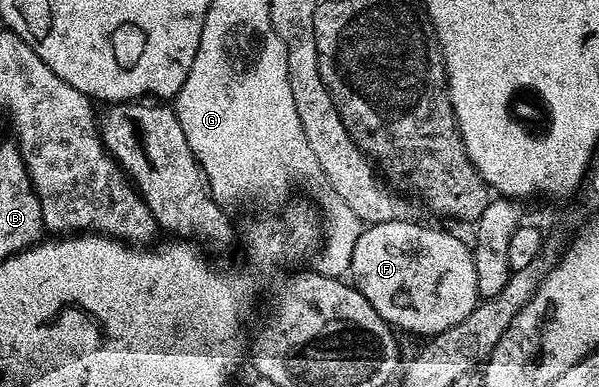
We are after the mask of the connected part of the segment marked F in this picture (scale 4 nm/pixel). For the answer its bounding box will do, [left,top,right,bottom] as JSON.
[351,221,477,339]

